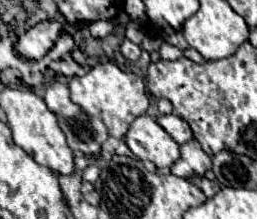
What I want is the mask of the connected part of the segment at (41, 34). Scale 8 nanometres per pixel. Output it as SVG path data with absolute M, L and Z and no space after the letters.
M46 21L42 25L34 25L26 35L18 39L16 49L26 59L40 59L52 49L60 31L62 31L62 25L58 21L50 21L50 23Z

